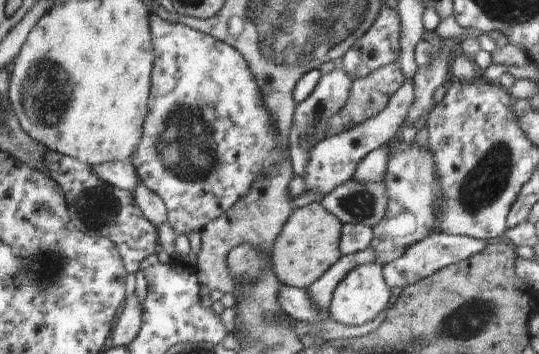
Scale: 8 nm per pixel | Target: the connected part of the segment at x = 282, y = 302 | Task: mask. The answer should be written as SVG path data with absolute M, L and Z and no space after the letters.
M281 285L278 290L277 304L285 315L301 322L314 323L329 317L328 312L325 315L320 313L311 302L306 289L299 287Z

